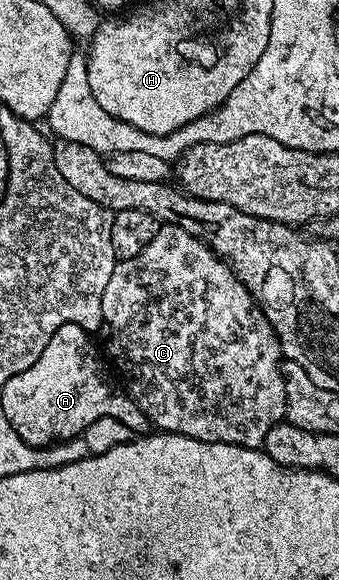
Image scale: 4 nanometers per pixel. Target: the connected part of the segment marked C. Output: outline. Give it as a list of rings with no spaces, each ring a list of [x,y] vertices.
[[[161,225],[158,236],[154,236],[154,240],[150,240],[150,244],[146,244],[146,248],[138,252],[138,256],[117,261],[114,272],[104,283],[104,291],[100,293],[100,317],[106,330],[108,326],[108,346],[128,377],[126,393],[136,401],[137,411],[141,415],[145,414],[156,425],[153,427],[157,431],[190,436],[203,442],[225,442],[258,450],[263,447],[266,432],[270,432],[270,428],[285,417],[286,388],[280,341],[270,320],[266,320],[263,310],[252,299],[252,294],[245,288],[244,282],[238,280],[238,276],[226,265],[224,259],[219,258],[207,244],[190,236],[190,232],[182,232],[182,228],[177,226]]]

